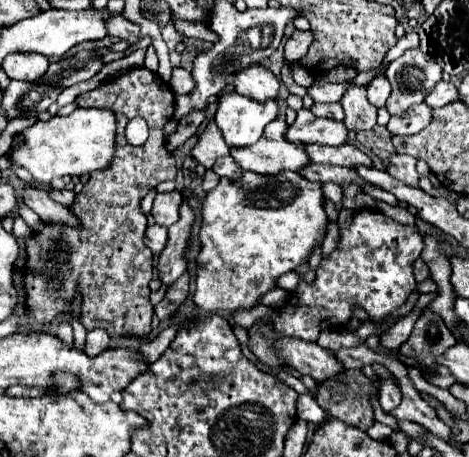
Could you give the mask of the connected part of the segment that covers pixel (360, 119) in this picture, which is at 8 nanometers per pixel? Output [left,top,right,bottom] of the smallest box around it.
[341,86,377,132]

